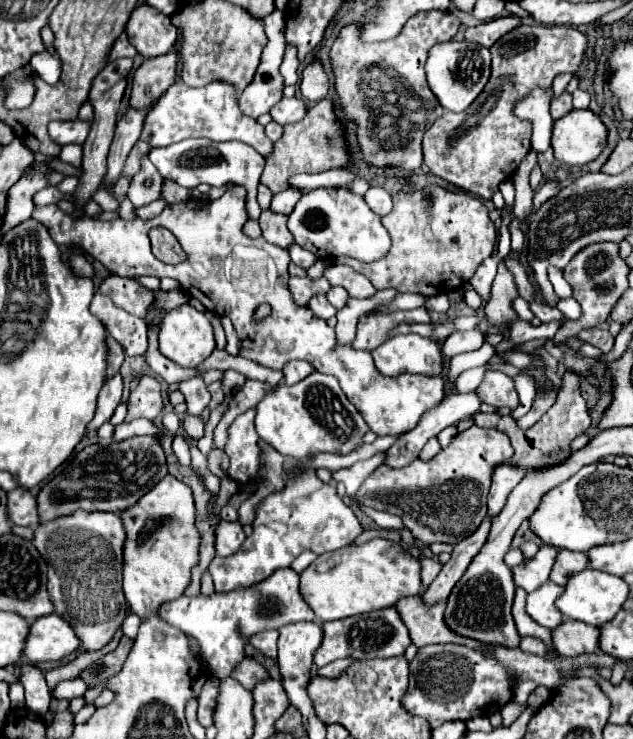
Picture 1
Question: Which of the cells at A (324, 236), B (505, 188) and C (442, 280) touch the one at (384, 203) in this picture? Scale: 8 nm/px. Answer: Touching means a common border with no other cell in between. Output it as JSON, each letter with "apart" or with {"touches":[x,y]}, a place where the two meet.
{"A":{"touches":[370,208]},"B":"apart","C":{"touches":[391,208]}}

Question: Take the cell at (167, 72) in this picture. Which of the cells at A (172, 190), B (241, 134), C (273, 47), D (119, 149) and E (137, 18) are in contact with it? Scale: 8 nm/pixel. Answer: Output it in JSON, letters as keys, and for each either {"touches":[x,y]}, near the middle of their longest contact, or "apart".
{"A":"apart","B":{"touches":[166,89]},"C":"apart","D":{"touches":[142,107]},"E":{"touches":[158,55]}}

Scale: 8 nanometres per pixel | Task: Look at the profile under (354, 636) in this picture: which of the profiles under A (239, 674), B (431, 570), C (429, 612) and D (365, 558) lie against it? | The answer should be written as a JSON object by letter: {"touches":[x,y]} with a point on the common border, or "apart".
{"A":"apart","B":"apart","C":{"touches":[404,623]},"D":{"touches":[357,614]}}

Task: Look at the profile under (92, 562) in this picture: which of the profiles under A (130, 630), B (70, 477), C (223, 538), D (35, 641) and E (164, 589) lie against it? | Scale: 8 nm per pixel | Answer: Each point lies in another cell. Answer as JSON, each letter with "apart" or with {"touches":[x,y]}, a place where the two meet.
{"A":{"touches":[124,619]},"B":{"touches":[82,510]},"C":"apart","D":{"touches":[73,633]},"E":{"touches":[121,562]}}

